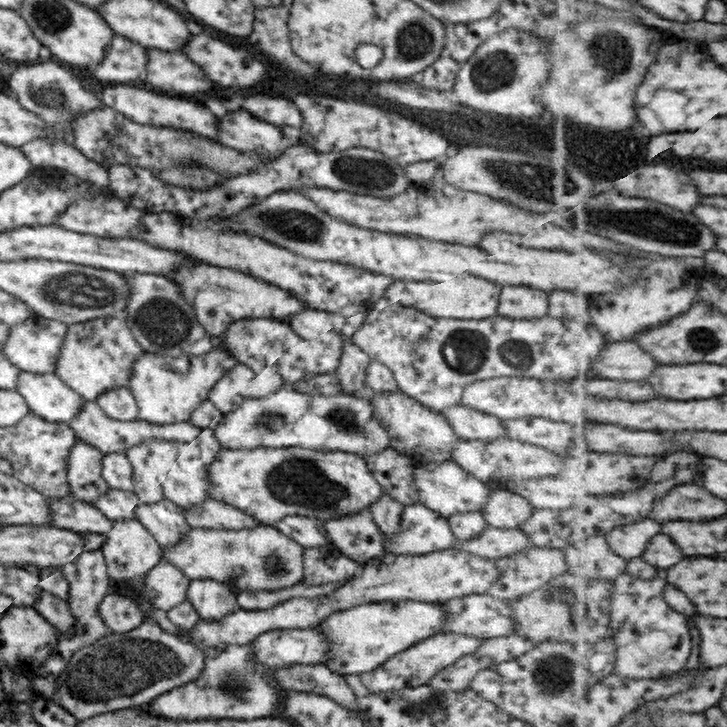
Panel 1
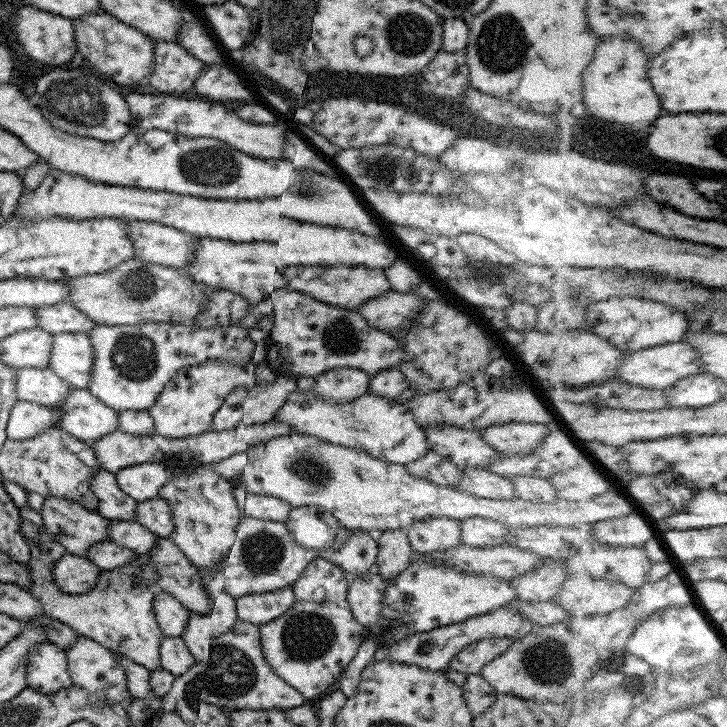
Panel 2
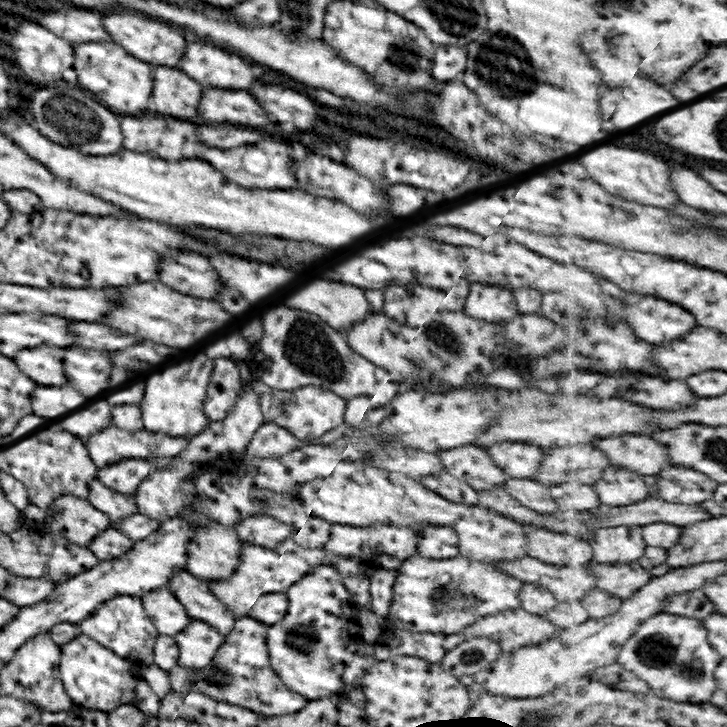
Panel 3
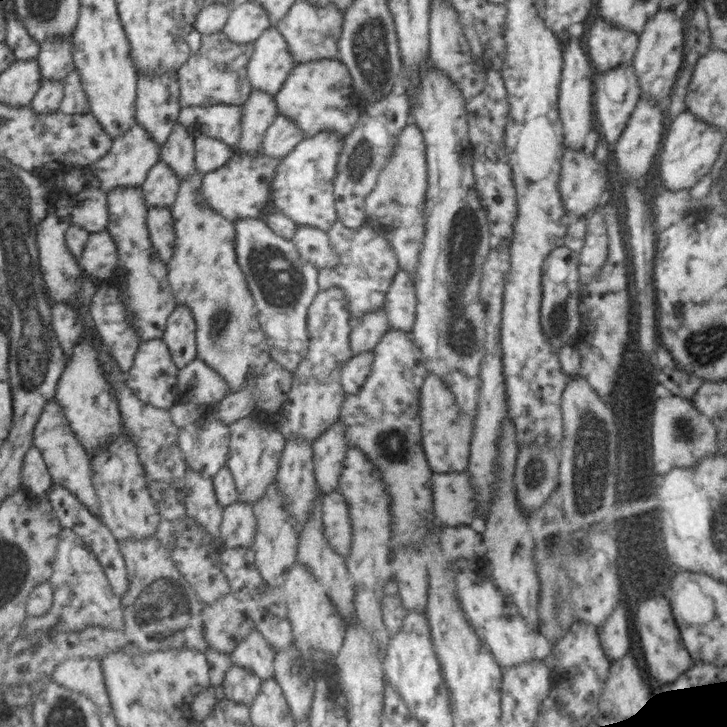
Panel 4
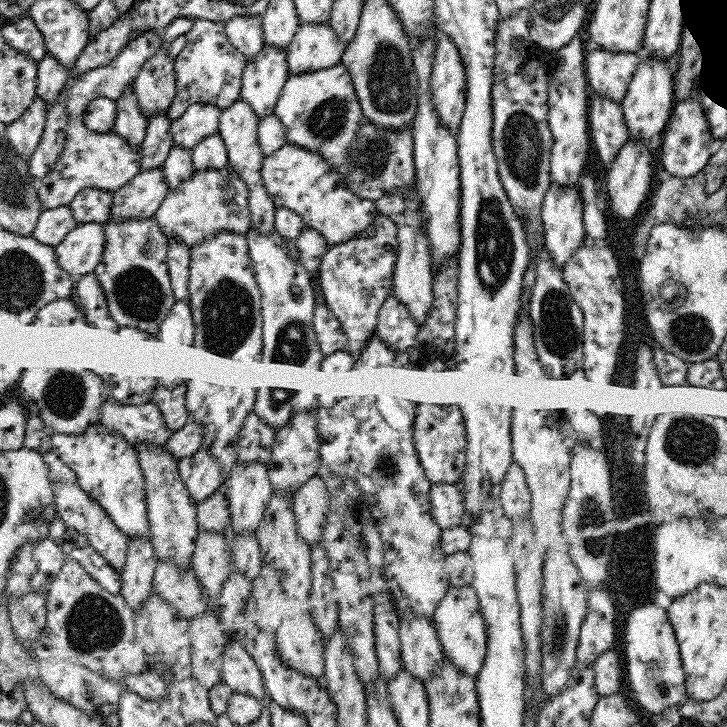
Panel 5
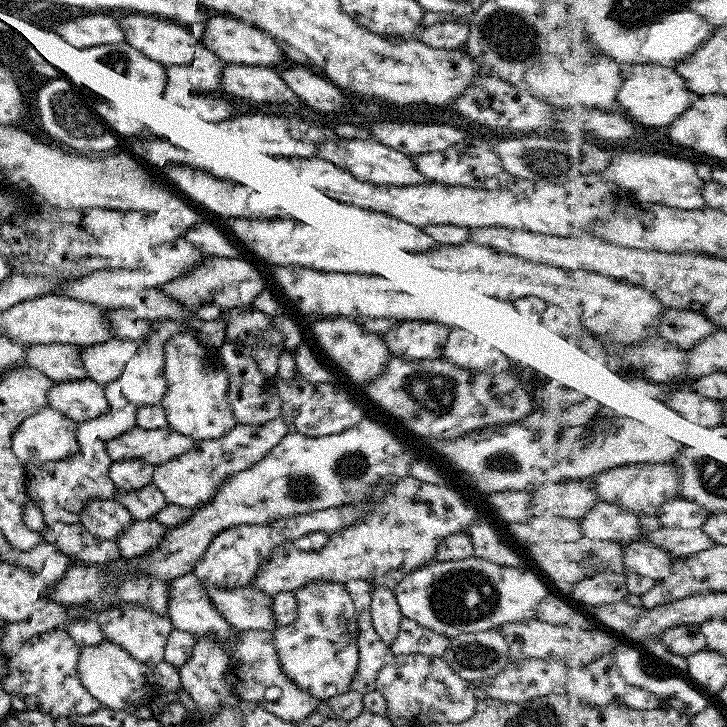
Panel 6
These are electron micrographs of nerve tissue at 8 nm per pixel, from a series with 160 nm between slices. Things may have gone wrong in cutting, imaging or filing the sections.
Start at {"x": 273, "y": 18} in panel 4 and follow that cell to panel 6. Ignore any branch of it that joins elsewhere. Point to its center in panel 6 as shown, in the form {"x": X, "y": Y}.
{"x": 80, "y": 400}

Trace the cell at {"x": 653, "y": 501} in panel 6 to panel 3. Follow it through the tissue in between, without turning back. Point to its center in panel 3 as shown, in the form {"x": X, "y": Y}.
{"x": 638, "y": 452}

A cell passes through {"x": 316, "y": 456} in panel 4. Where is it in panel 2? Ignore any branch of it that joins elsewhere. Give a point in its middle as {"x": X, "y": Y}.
{"x": 514, "y": 438}

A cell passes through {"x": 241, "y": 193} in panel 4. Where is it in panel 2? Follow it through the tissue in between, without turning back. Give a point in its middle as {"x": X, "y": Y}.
{"x": 204, "y": 513}

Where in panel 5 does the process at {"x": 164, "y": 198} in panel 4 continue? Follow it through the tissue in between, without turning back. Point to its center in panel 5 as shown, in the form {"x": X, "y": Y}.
{"x": 141, "y": 197}

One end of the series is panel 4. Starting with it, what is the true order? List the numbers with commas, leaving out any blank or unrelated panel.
4, 1, 5, 2, 3, 6

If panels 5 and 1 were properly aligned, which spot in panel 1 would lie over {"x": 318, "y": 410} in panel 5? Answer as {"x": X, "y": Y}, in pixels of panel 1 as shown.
{"x": 400, "y": 409}

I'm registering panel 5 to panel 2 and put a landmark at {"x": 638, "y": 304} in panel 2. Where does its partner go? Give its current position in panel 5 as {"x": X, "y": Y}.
{"x": 479, "y": 634}

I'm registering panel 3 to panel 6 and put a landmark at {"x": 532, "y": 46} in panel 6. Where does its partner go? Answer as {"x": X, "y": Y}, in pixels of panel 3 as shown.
{"x": 527, "y": 78}

